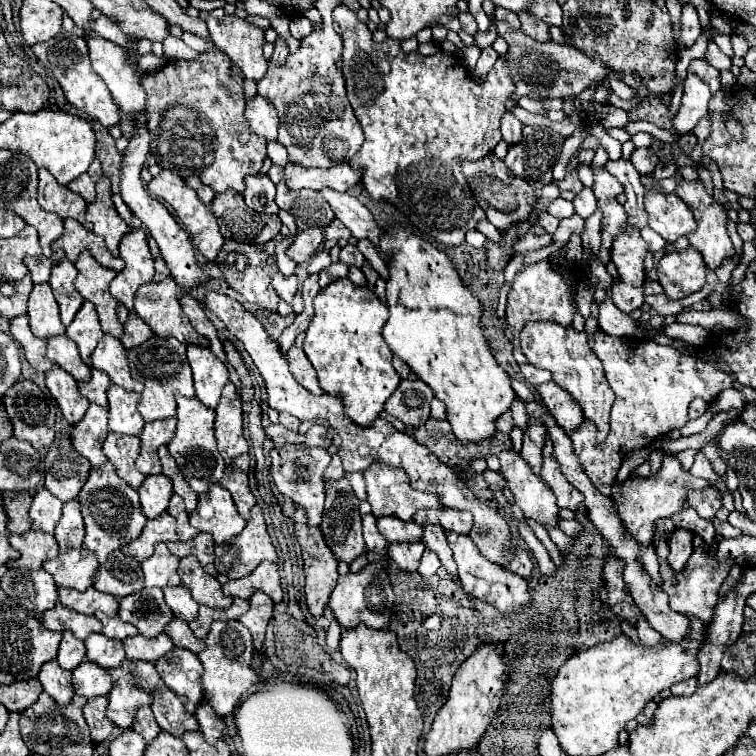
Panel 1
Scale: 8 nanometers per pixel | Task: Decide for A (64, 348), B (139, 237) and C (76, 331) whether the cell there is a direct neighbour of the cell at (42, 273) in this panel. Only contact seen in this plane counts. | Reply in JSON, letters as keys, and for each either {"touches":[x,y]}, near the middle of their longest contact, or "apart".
{"A":"apart","B":"apart","C":"apart"}

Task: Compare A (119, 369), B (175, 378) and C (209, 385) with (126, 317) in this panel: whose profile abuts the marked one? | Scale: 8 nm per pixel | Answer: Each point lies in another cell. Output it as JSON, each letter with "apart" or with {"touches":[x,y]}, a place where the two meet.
{"A":{"touches":[123,344]},"B":{"touches":[140,343]},"C":"apart"}

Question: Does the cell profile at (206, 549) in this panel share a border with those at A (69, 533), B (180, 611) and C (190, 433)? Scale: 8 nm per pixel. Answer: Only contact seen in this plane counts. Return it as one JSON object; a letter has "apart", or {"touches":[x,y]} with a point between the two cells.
{"A":"apart","B":"apart","C":"apart"}

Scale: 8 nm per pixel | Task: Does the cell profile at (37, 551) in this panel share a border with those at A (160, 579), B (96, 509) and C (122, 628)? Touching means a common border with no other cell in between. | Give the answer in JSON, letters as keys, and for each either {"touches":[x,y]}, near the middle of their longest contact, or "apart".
{"A":"apart","B":"apart","C":"apart"}

